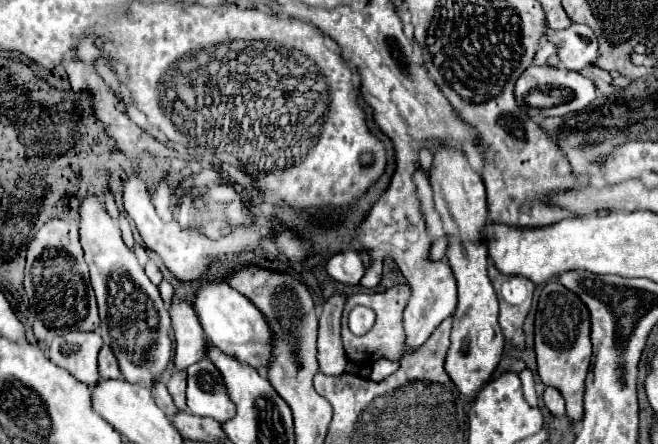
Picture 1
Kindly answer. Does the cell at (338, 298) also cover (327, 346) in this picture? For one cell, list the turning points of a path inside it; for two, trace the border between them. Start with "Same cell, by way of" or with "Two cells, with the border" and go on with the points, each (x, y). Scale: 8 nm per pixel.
Same cell, by way of (325, 318)

